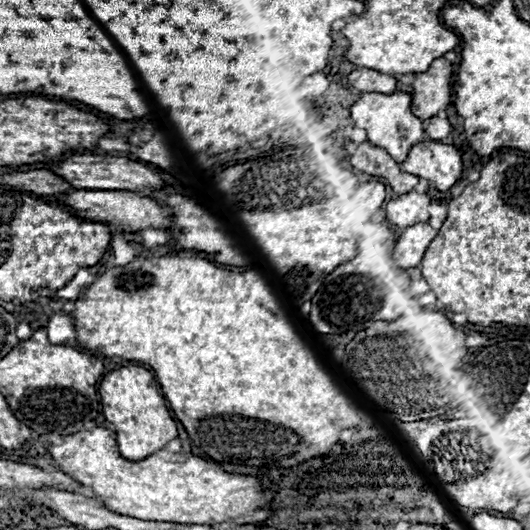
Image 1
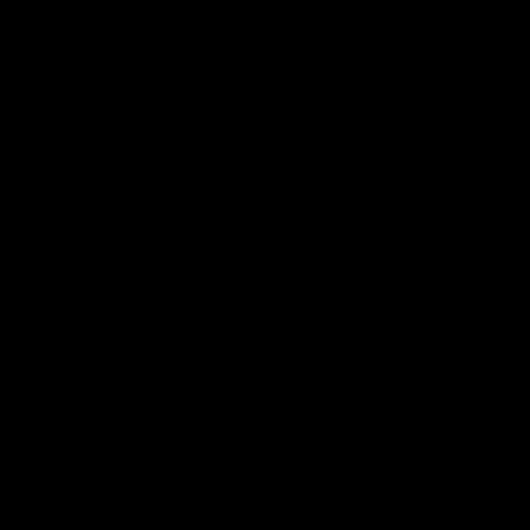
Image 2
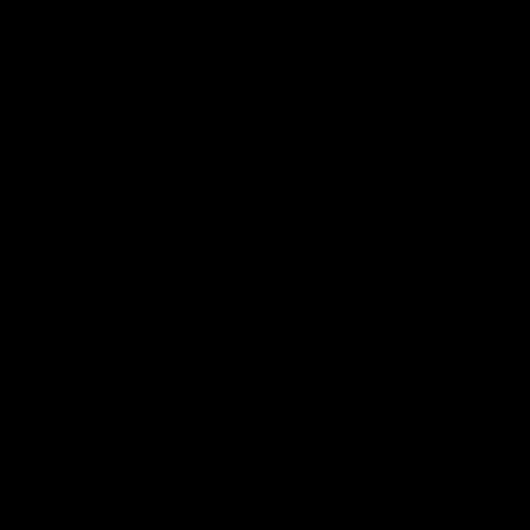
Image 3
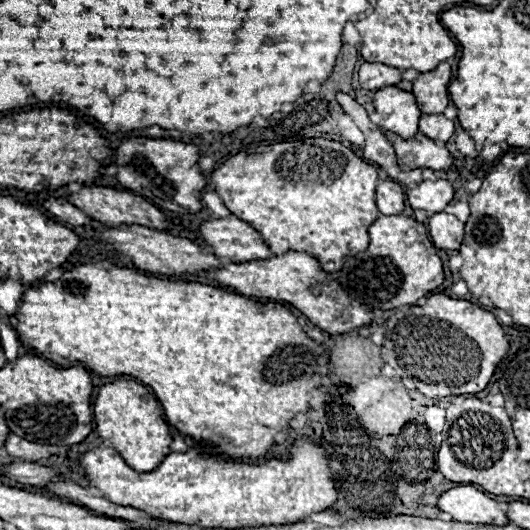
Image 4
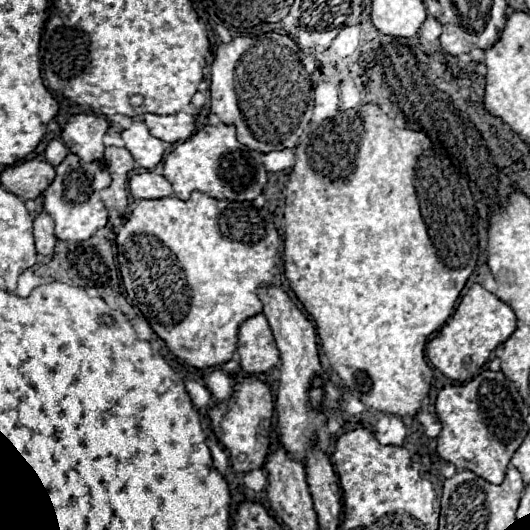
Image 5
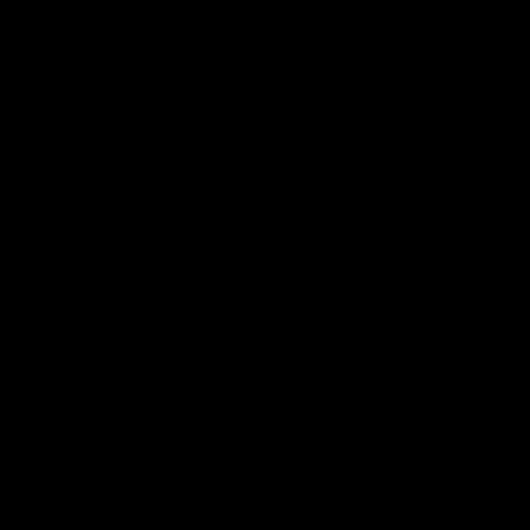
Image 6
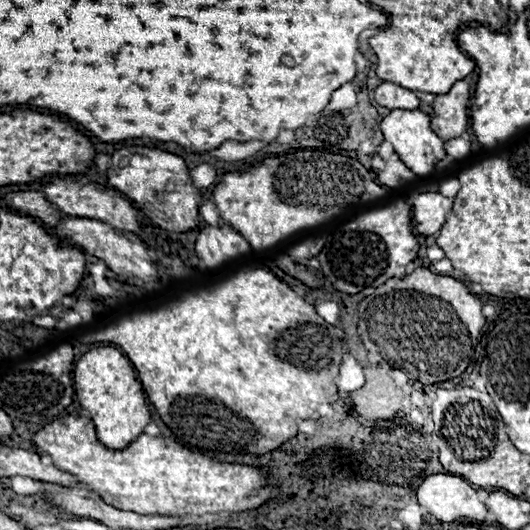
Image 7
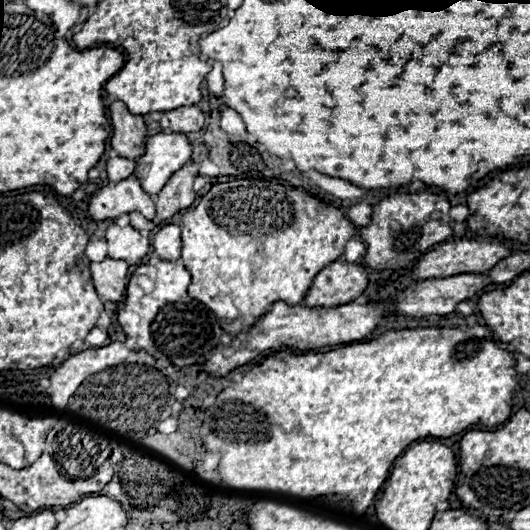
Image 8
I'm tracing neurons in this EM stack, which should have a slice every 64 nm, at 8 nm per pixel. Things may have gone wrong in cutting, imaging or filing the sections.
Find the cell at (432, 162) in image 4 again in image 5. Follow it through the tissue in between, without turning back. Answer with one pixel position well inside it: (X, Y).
(84, 134)

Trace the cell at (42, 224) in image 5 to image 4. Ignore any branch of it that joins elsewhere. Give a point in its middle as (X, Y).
(372, 76)

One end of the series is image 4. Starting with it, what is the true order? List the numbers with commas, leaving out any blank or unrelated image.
4, 8, 7, 1, 5

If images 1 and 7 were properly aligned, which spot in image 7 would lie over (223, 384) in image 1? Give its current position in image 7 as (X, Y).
(186, 358)

